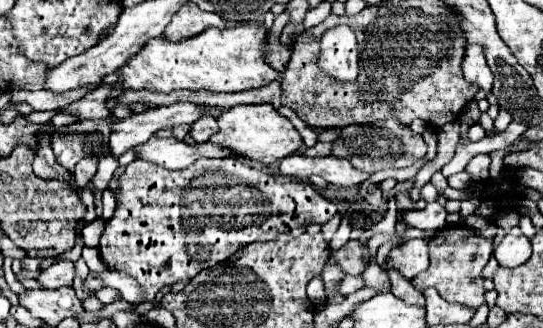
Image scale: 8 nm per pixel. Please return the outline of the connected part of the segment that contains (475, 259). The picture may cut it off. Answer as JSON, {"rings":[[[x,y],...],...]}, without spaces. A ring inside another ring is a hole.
{"rings":[[[445,227],[437,231],[437,235],[429,241],[429,269],[419,273],[411,281],[411,285],[421,293],[427,287],[435,287],[443,299],[477,309],[479,305],[485,303],[481,271],[487,265],[491,253],[493,253],[493,241],[481,239],[475,231],[467,227]]]}

